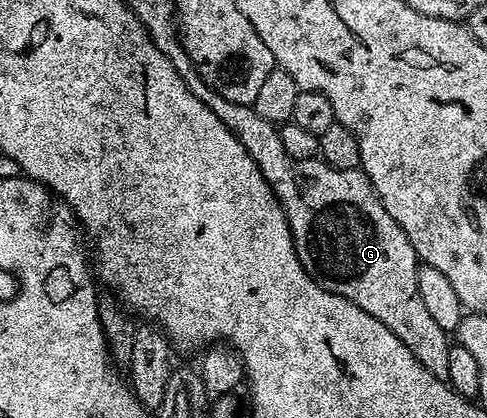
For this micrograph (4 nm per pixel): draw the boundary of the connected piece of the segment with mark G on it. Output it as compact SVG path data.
M218 92L204 93L204 102L243 142L247 154L259 166L283 206L299 262L327 291L339 294L355 306L379 318L431 374L447 381L450 337L434 320L419 298L419 261L415 246L403 234L399 222L387 214L379 194L360 168L339 170L320 158L296 160L283 150L278 125L259 118L248 104L232 104Z

